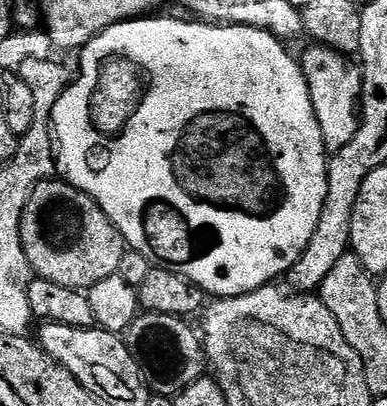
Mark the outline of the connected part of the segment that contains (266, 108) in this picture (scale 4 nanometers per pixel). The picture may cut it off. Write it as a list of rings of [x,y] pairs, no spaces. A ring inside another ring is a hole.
[[[146,16],[143,18],[132,18],[129,22],[120,22],[103,33],[96,34],[85,47],[80,51],[81,75],[76,75],[75,80],[70,81],[69,86],[59,96],[59,100],[53,109],[53,137],[55,139],[55,157],[57,160],[57,174],[64,181],[70,182],[75,188],[79,188],[87,196],[91,196],[107,212],[111,224],[119,228],[119,232],[125,238],[125,245],[130,250],[139,252],[139,256],[147,256],[150,267],[159,270],[170,270],[195,284],[199,289],[204,290],[206,295],[214,299],[234,298],[247,292],[255,292],[259,288],[276,283],[280,276],[288,275],[289,269],[303,256],[307,244],[311,244],[311,235],[315,233],[315,224],[319,224],[319,212],[323,212],[323,200],[327,200],[327,172],[329,171],[329,158],[323,144],[323,132],[319,132],[319,120],[315,120],[315,108],[311,104],[311,92],[307,88],[307,80],[304,72],[301,71],[300,61],[288,54],[286,43],[271,36],[269,32],[263,32],[259,28],[247,28],[246,26],[219,26],[200,20],[186,20],[181,18],[157,18],[158,16]]]

